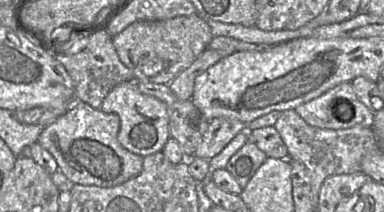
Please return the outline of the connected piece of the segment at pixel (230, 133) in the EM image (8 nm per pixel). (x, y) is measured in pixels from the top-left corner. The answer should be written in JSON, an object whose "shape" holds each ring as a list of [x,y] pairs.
{"shape":[[[220,117],[211,120],[193,156],[207,160],[213,158],[244,129],[246,124],[237,119]]]}

